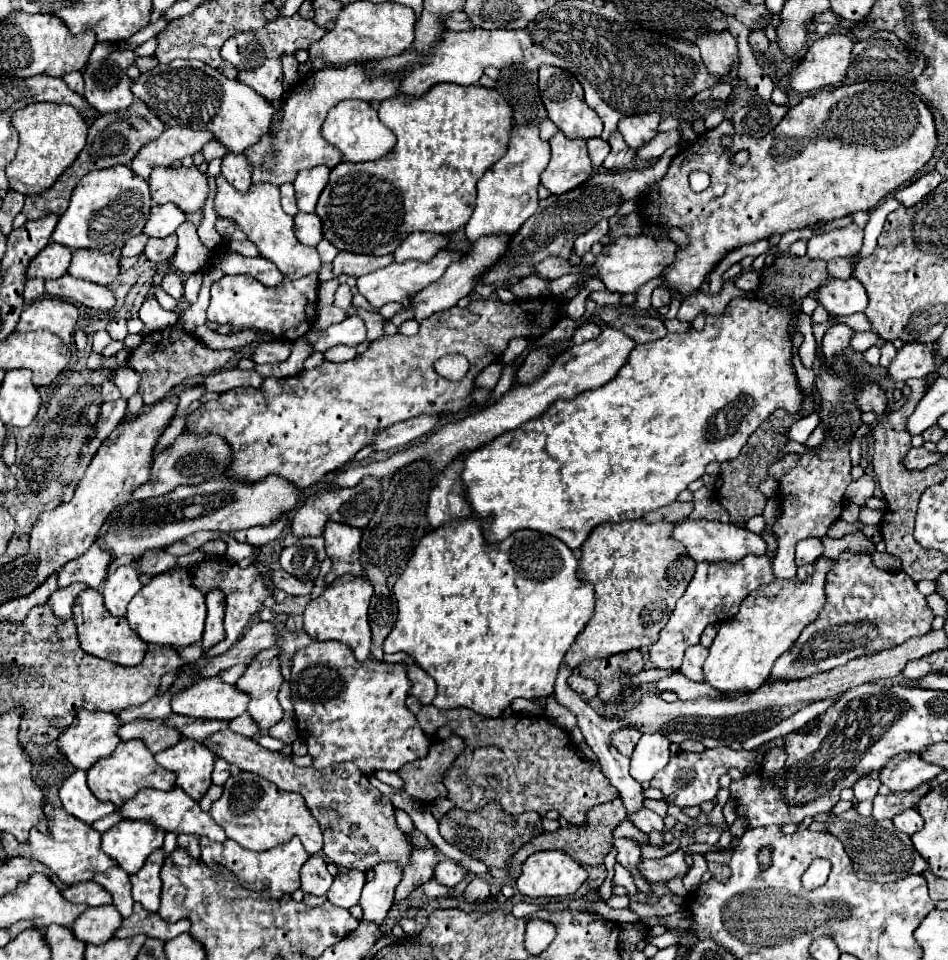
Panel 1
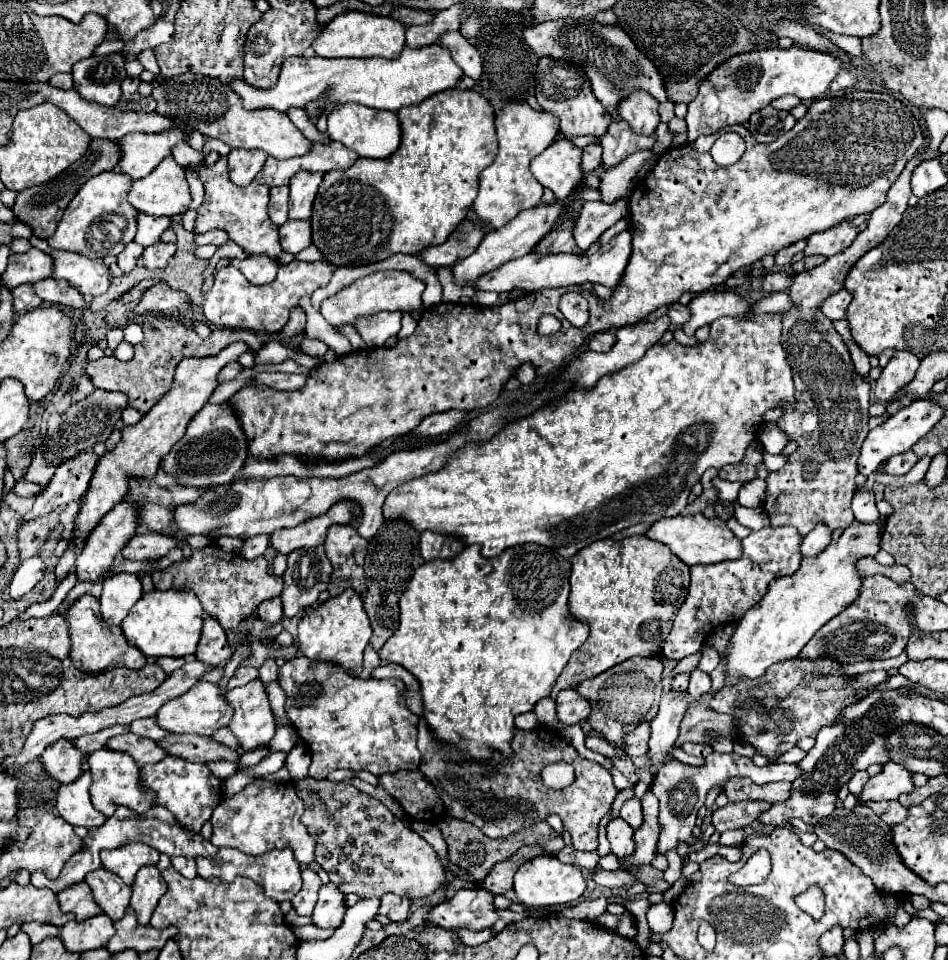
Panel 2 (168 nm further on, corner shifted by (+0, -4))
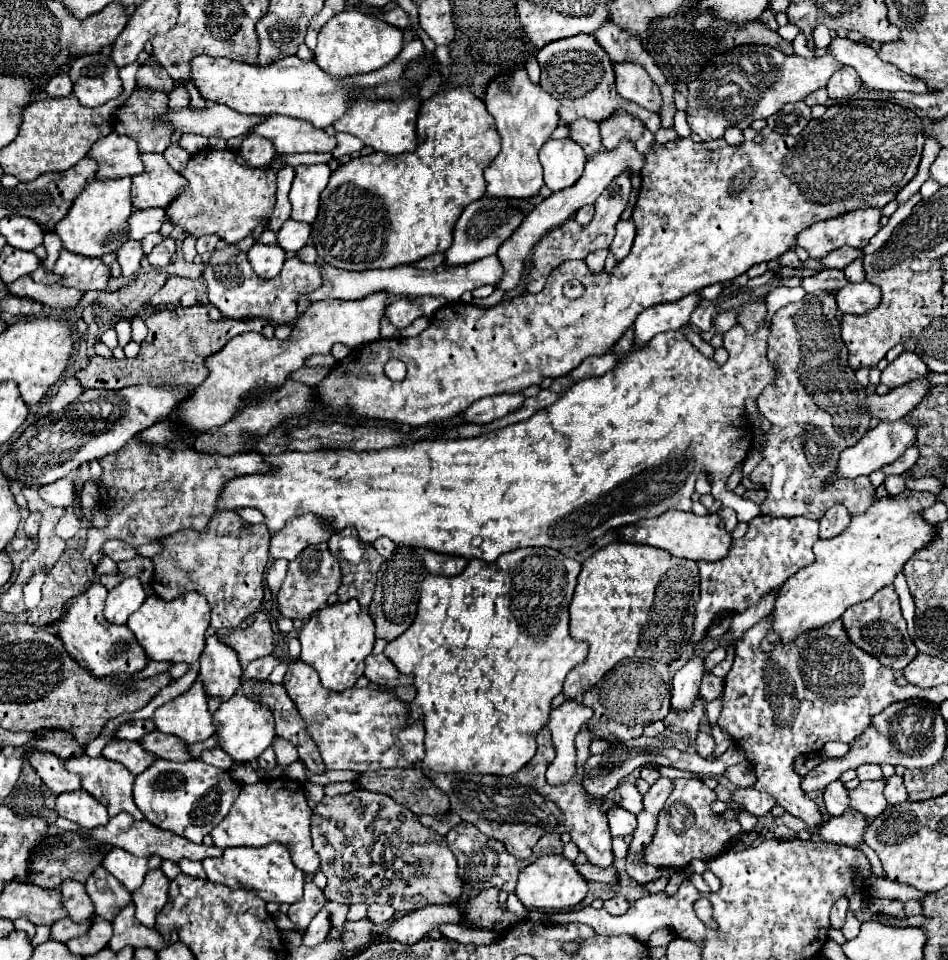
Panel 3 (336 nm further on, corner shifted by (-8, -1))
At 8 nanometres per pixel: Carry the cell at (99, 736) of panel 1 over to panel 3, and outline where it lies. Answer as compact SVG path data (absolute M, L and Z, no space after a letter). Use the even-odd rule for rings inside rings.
M34 751L30 755L30 763L40 775L40 779L44 779L46 787L54 791L56 795L64 791L80 789L80 775L68 773L66 759L60 759L58 755L48 753L48 751Z

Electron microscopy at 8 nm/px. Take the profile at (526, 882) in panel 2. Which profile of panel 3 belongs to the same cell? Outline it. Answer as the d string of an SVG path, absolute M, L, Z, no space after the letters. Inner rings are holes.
M546 855L536 859L532 865L524 867L518 875L516 895L518 899L530 909L530 907L550 907L550 909L564 909L578 905L588 893L588 883L582 875L578 875L576 865L566 859L564 855Z

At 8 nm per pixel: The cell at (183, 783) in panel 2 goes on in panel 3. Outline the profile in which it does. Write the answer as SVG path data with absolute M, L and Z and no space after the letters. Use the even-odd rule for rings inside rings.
M156 759L134 781L134 803L144 817L150 823L156 823L156 827L184 835L194 843L202 843L202 837L228 815L238 793L240 785L228 771L206 765L202 759L192 759L186 763Z

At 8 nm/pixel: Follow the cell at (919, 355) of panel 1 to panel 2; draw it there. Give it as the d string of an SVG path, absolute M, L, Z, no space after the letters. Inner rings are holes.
M894 352L892 360L886 364L886 368L882 368L880 378L876 380L874 386L876 398L880 402L890 400L892 394L896 394L902 386L906 386L912 380L918 366L920 360L912 352Z

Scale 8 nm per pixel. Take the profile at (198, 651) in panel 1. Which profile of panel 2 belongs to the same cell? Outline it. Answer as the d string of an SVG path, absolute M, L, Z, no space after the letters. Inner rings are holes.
M158 658L156 664L158 664L166 674L172 674L174 670L178 670L178 668L184 666L184 660L182 660L182 658Z

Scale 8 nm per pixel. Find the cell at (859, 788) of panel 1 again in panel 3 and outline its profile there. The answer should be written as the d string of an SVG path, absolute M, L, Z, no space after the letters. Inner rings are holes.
M860 765L856 771L858 771L858 779L860 779L860 781L882 779L882 769L880 769L880 765Z

